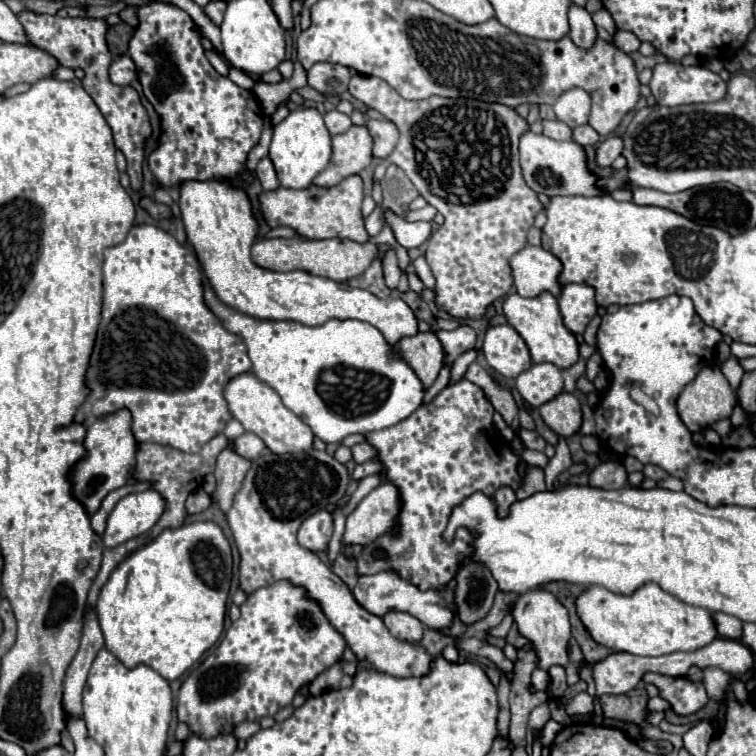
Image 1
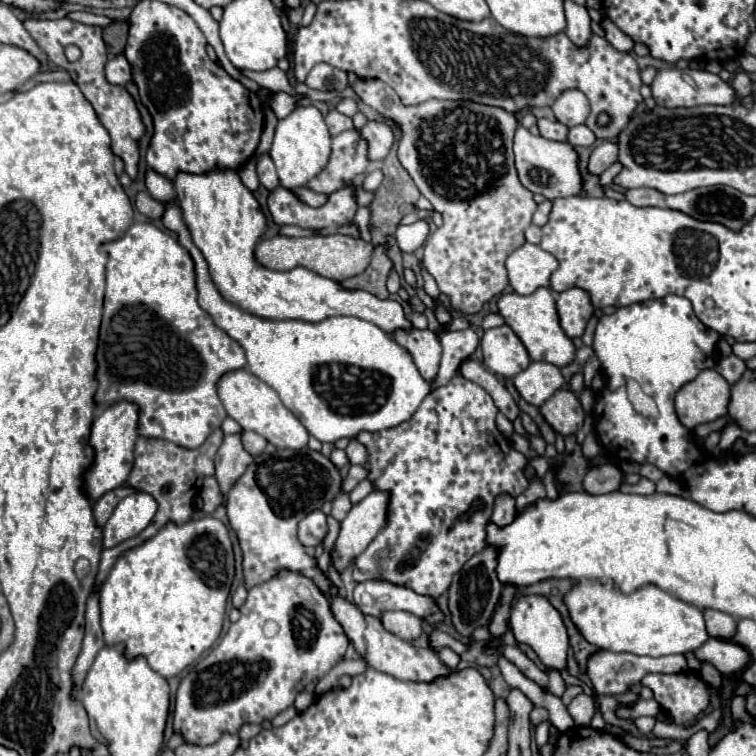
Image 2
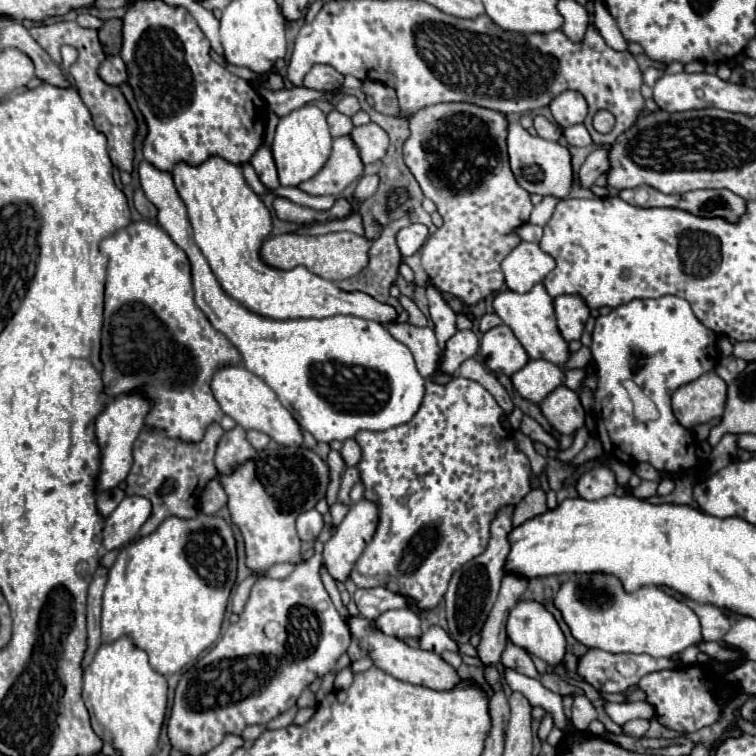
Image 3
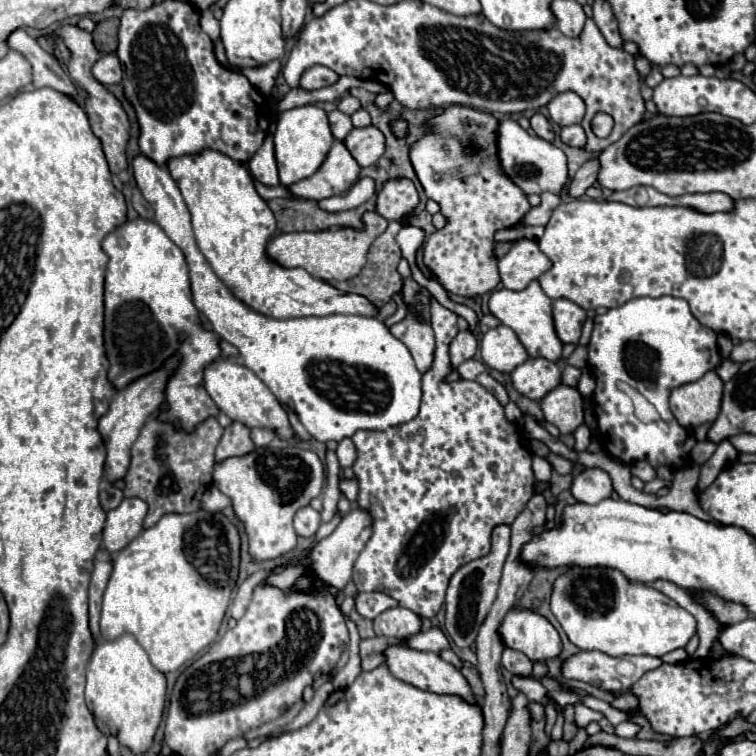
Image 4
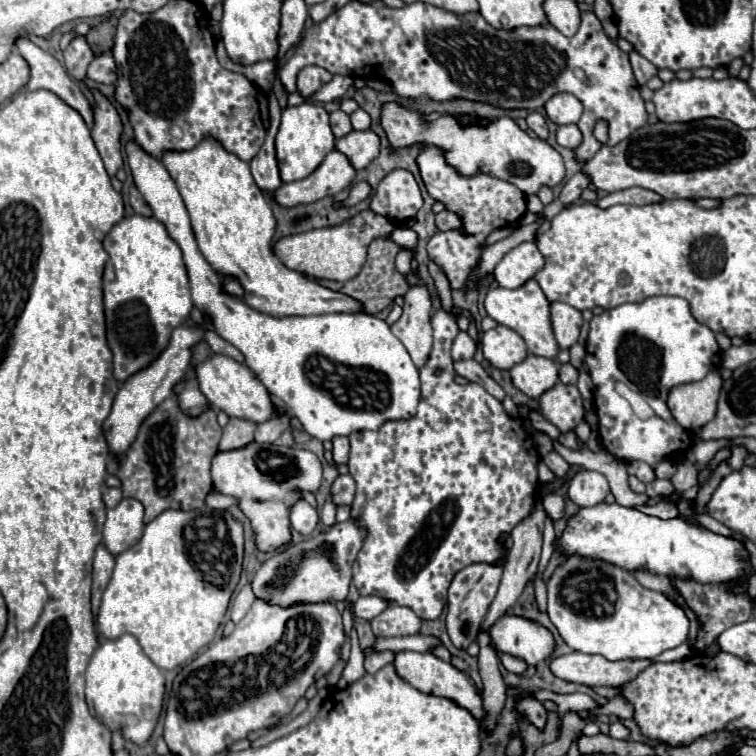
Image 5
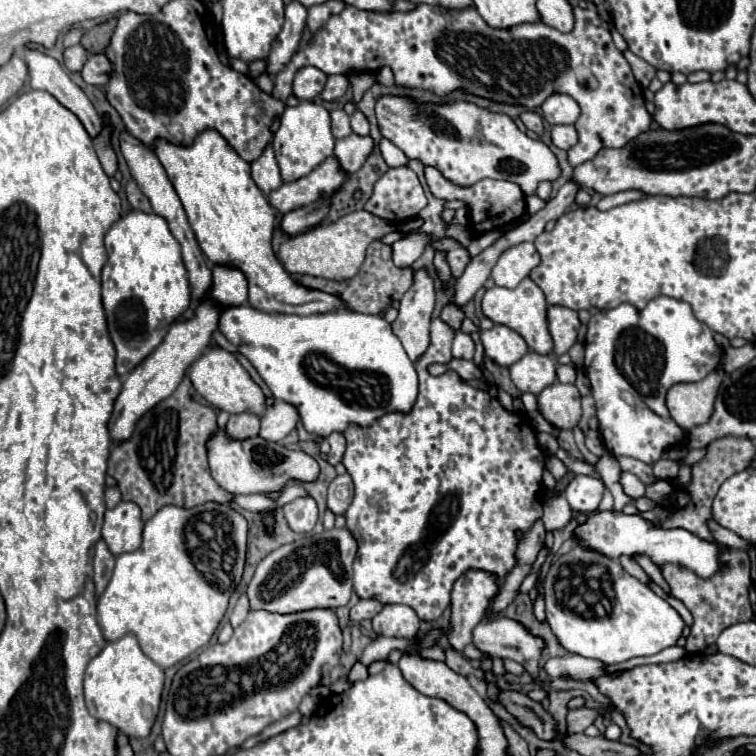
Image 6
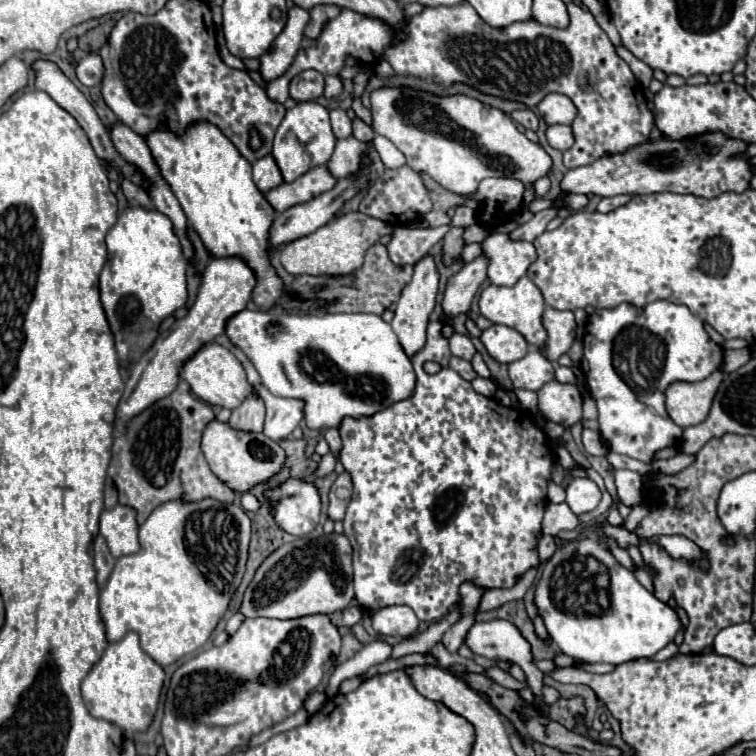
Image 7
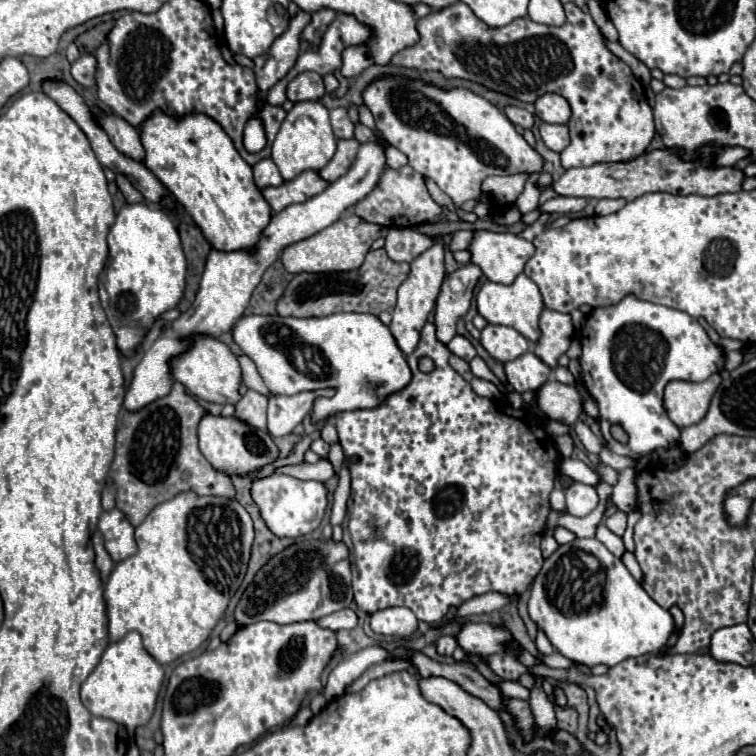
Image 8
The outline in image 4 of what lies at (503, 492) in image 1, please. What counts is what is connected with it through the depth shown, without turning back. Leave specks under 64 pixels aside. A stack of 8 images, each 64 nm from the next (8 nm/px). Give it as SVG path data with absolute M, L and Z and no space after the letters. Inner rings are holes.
M498 524L492 530L492 548L486 556L472 560L456 570L456 574L450 578L450 586L446 590L446 632L452 638L452 642L460 648L468 648L474 640L476 634L496 600L500 576L502 576L502 566L510 550L510 526L508 524Z

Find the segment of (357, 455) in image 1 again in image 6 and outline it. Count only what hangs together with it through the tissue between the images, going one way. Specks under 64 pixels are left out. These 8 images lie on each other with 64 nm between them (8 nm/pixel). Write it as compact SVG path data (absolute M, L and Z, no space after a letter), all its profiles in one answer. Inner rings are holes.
M332 434L332 436L328 438L328 442L330 442L328 462L330 462L330 464L338 464L338 462L342 460L342 456L344 456L346 440L344 440L344 436L342 436L342 434Z

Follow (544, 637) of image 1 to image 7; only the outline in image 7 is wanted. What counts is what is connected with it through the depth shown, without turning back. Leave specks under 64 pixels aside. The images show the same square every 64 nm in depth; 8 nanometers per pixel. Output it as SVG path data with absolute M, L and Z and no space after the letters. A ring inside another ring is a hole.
M490 620L490 622L476 622L468 636L466 636L466 646L474 652L474 654L480 654L480 656L486 656L486 658L492 658L492 660L506 660L506 662L514 662L518 664L524 674L526 674L526 682L528 686L532 688L532 692L536 694L536 700L540 702L542 700L542 678L544 674L536 668L534 664L534 656L532 656L532 646L530 642L520 634L520 630L508 622L508 620Z

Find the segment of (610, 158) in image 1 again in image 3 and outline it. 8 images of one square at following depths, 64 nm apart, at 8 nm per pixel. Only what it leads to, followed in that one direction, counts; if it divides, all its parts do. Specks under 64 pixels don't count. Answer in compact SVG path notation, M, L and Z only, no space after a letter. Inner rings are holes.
M600 146L586 158L586 162L580 168L580 182L582 182L584 188L592 186L596 182L596 178L610 168L608 154L610 154L610 148L608 146Z

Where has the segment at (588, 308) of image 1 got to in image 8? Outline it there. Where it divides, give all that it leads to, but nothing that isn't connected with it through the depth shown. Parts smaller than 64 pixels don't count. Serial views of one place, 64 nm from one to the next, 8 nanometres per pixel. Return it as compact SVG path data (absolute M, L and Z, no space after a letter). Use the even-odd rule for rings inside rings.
M544 310L540 316L542 336L534 344L534 354L540 356L550 368L556 368L558 358L568 350L574 334L570 314L562 314L556 310Z

